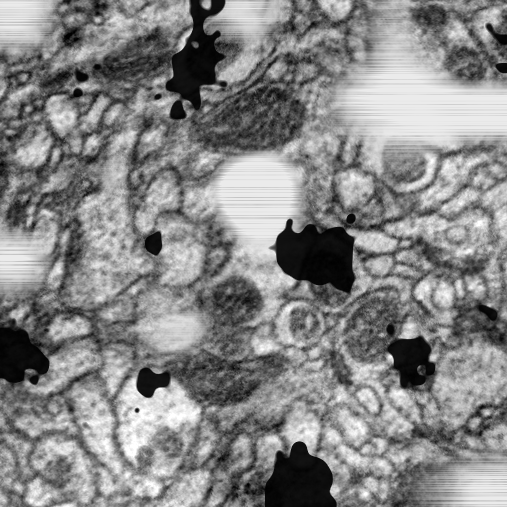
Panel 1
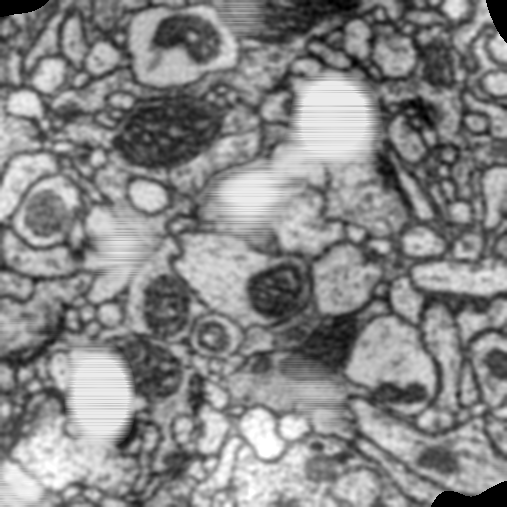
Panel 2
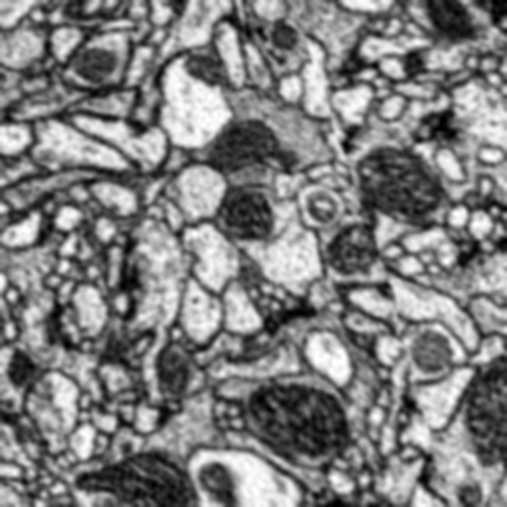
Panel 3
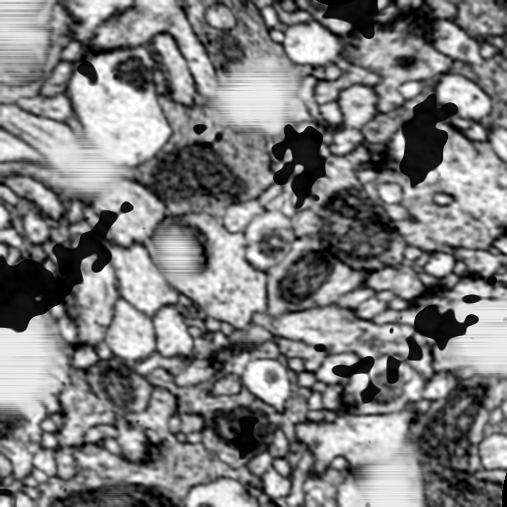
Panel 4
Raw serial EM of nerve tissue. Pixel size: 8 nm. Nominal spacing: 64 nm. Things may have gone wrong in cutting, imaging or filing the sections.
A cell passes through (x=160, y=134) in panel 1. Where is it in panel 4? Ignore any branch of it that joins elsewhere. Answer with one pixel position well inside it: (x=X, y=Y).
(x=123, y=392)

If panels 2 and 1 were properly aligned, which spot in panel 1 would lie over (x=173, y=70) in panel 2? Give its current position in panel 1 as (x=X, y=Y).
(x=230, y=70)

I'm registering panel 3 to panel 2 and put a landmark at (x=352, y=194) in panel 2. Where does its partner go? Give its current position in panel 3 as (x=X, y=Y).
(x=169, y=270)

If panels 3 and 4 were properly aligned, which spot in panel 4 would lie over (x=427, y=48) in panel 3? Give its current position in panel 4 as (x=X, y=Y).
(x=365, y=89)

